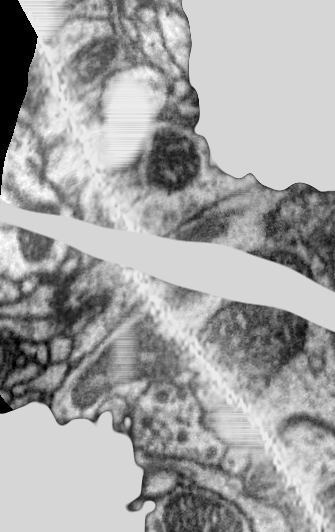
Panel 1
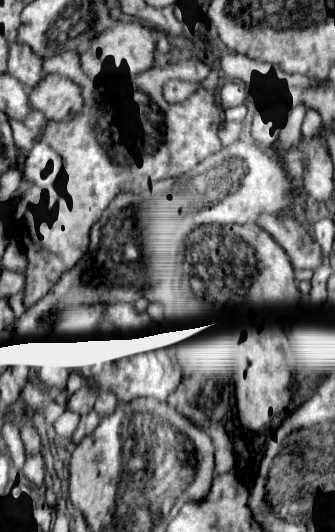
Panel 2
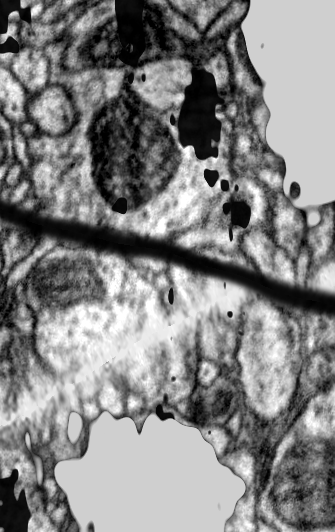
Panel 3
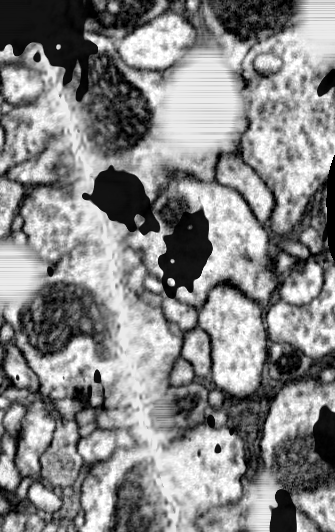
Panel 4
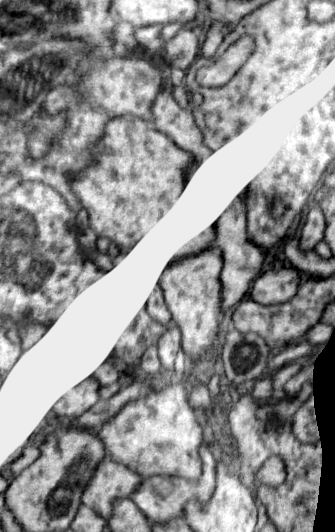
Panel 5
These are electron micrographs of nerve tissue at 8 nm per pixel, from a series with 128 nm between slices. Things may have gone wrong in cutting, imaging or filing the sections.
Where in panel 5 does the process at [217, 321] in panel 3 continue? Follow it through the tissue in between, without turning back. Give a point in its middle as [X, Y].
[170, 344]

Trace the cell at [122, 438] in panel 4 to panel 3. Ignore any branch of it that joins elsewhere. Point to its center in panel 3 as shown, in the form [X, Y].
[92, 412]

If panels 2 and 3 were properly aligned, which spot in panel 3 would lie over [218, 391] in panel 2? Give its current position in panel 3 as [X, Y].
[237, 396]

